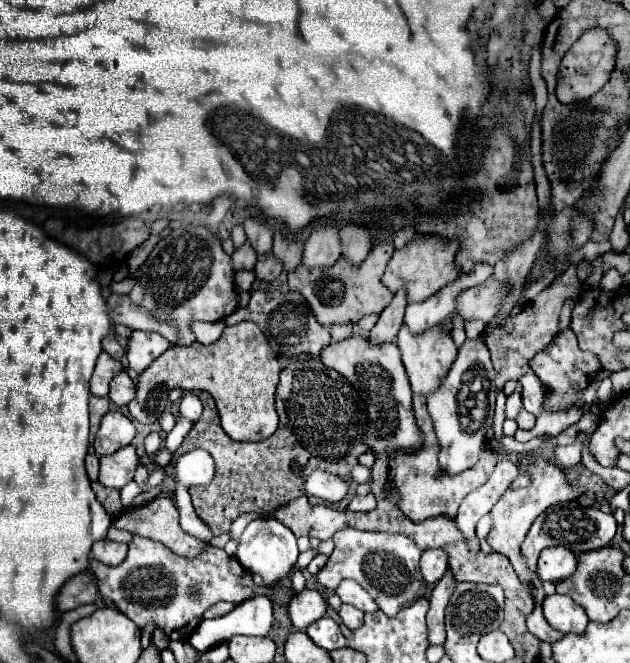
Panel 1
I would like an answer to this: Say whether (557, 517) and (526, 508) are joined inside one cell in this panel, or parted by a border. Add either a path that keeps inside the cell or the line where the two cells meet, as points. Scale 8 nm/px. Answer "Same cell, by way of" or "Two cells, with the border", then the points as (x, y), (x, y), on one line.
Two cells, with the border (537, 574), (534, 574), (526, 566), (521, 553), (521, 545), (531, 525), (546, 510), (565, 501), (577, 499)

